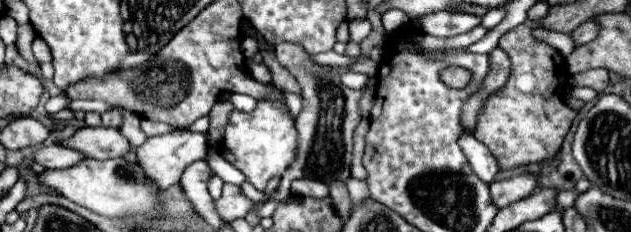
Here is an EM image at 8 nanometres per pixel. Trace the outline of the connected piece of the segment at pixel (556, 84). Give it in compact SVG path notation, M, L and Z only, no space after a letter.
M525 20L523 24L505 32L499 46L511 58L511 76L507 86L489 98L487 112L483 112L483 120L479 120L475 138L483 142L497 158L499 170L553 158L561 150L563 138L577 116L577 112L567 108L563 102L569 76L567 62L555 48L533 38L531 20Z

